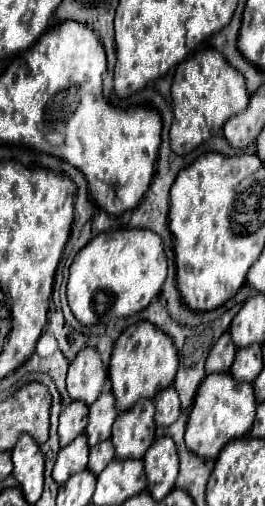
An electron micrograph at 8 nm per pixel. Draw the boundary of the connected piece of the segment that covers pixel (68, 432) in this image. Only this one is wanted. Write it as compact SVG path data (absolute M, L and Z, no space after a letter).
M71 402L65 406L59 418L59 440L61 446L67 446L75 436L83 434L87 426L87 404Z

